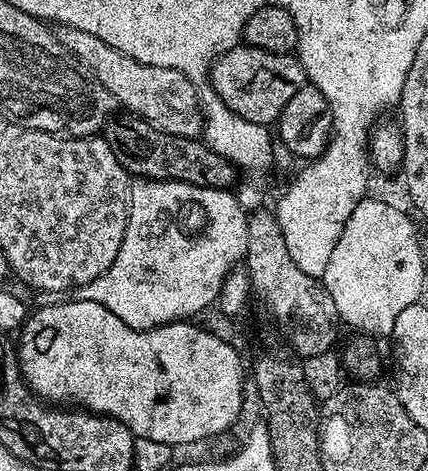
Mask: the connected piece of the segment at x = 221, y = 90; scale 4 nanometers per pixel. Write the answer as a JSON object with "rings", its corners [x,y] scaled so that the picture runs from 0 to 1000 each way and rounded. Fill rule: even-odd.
{"rings":[[[556,98],[514,113],[484,163],[498,195],[526,223],[577,259],[638,268],[689,195],[717,176],[717,163],[692,117],[633,115],[624,106]]]}

